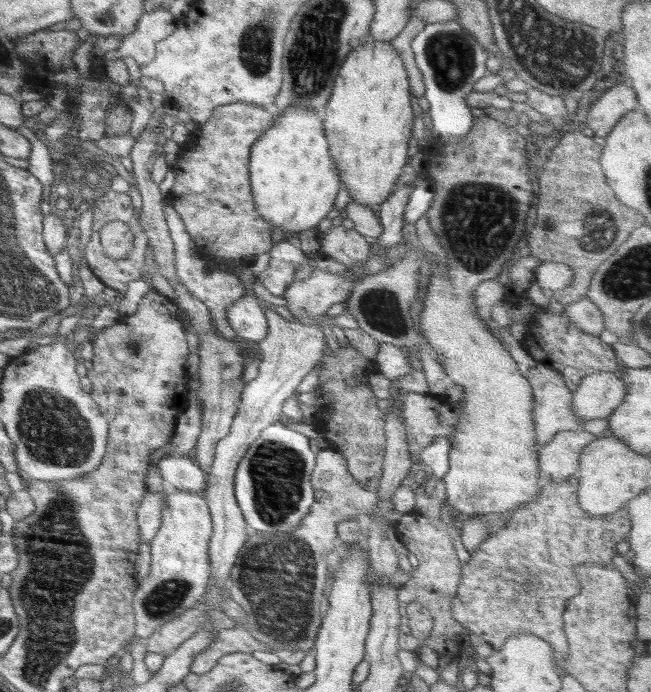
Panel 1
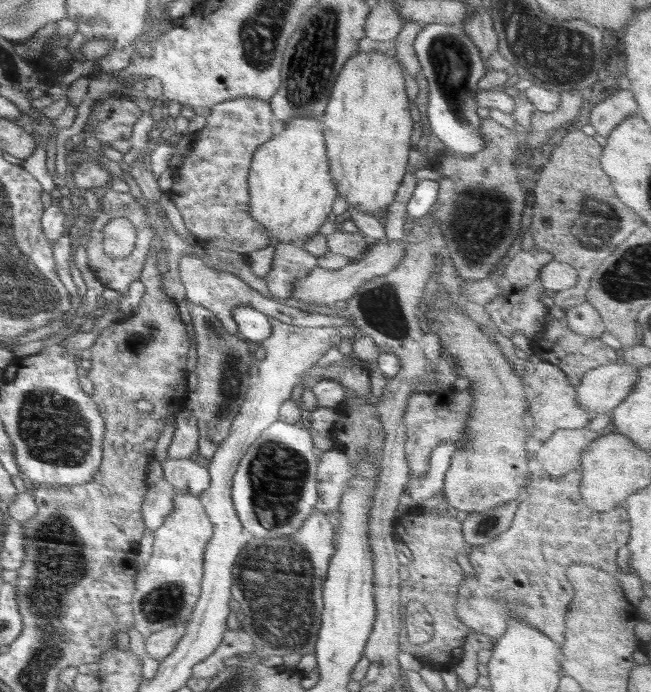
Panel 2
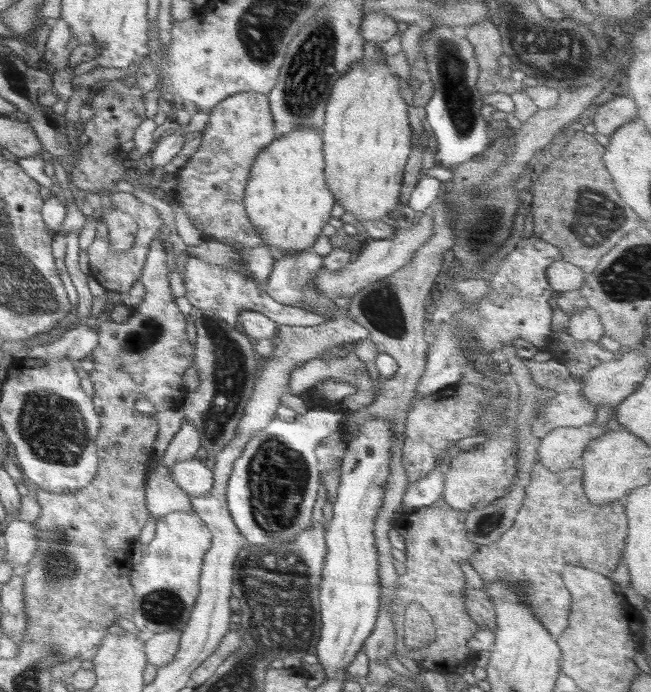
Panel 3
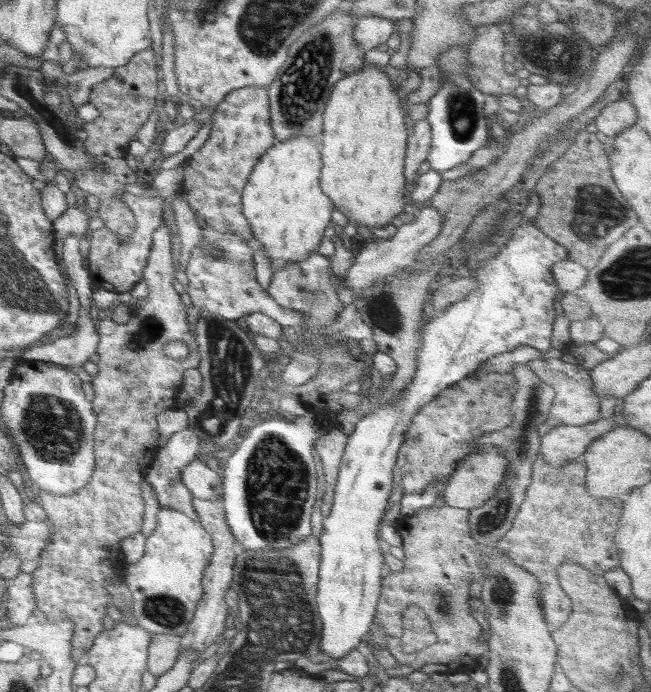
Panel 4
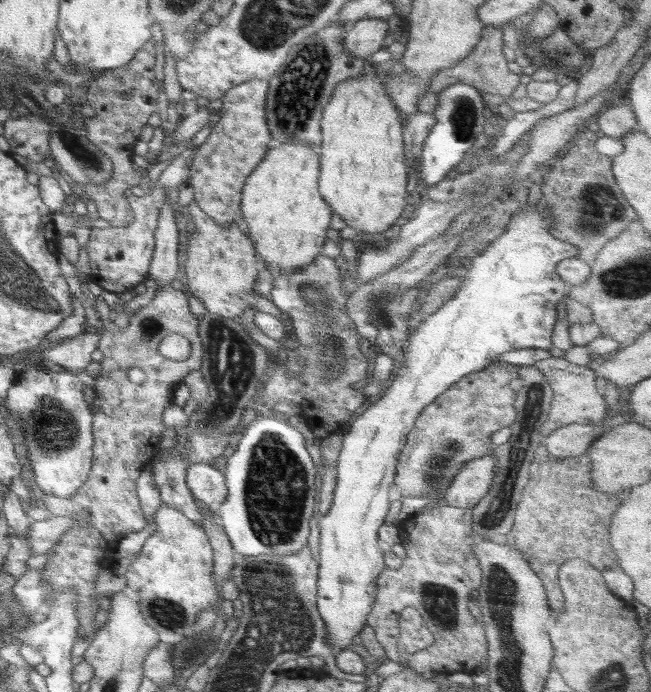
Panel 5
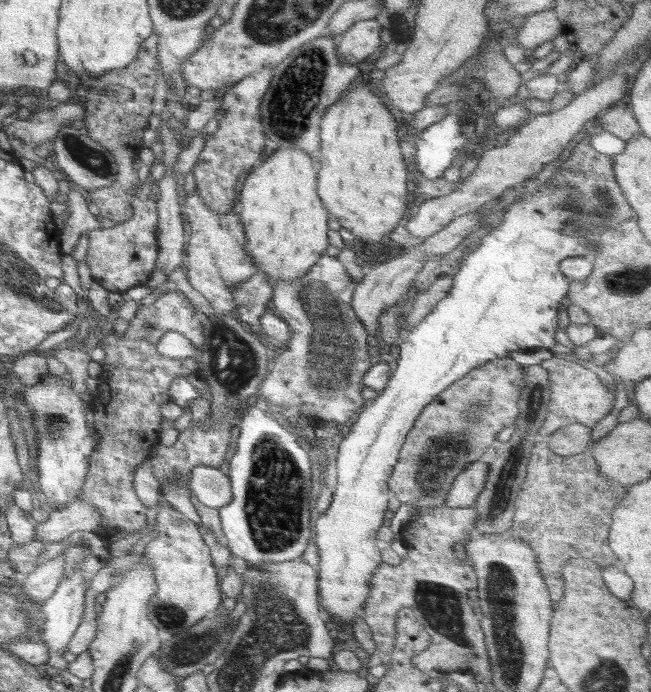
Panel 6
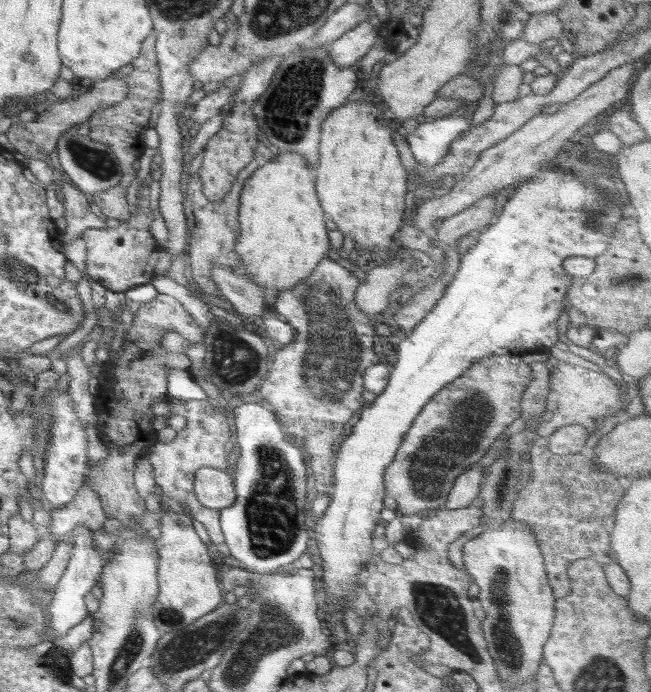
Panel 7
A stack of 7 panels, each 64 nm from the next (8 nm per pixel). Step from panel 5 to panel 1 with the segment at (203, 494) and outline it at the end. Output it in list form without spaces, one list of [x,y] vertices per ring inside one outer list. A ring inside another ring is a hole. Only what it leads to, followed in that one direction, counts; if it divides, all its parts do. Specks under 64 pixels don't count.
[[[165,456],[157,464],[164,484],[170,489],[200,493],[207,486],[209,475],[189,457]]]

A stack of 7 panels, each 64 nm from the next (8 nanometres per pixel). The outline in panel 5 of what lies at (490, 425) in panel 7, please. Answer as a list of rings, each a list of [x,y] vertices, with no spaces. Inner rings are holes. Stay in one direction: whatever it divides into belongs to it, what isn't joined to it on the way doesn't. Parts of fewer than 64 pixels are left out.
[[[492,362],[478,372],[463,376],[421,411],[397,460],[392,485],[400,488],[402,499],[424,496],[431,505],[443,502],[462,465],[492,451],[492,434],[510,426],[517,418],[514,407],[517,390],[510,386],[516,378],[519,378],[518,365]]]

